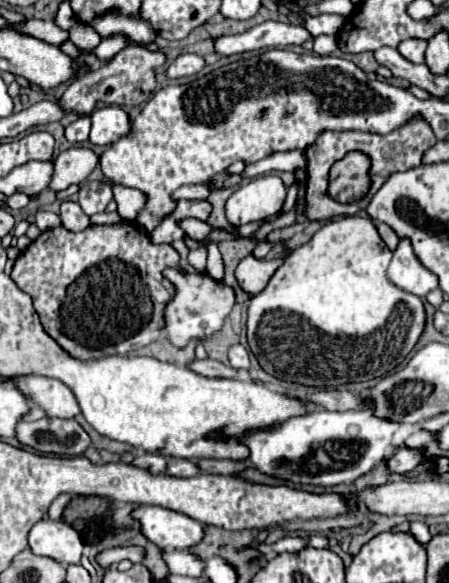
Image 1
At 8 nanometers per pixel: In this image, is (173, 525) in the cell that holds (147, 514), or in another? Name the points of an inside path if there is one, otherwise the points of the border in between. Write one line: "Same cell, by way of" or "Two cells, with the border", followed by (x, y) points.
Same cell, by way of (159, 522)

